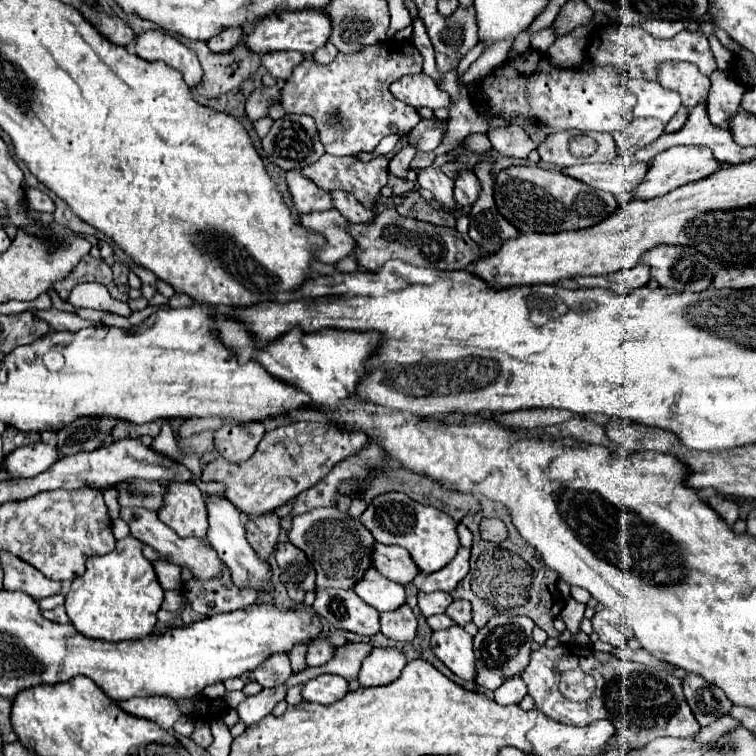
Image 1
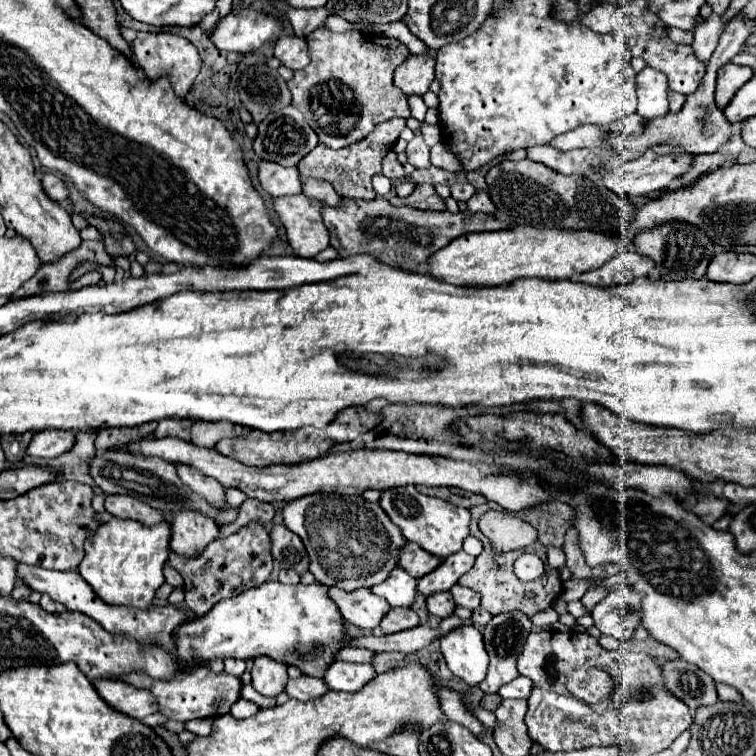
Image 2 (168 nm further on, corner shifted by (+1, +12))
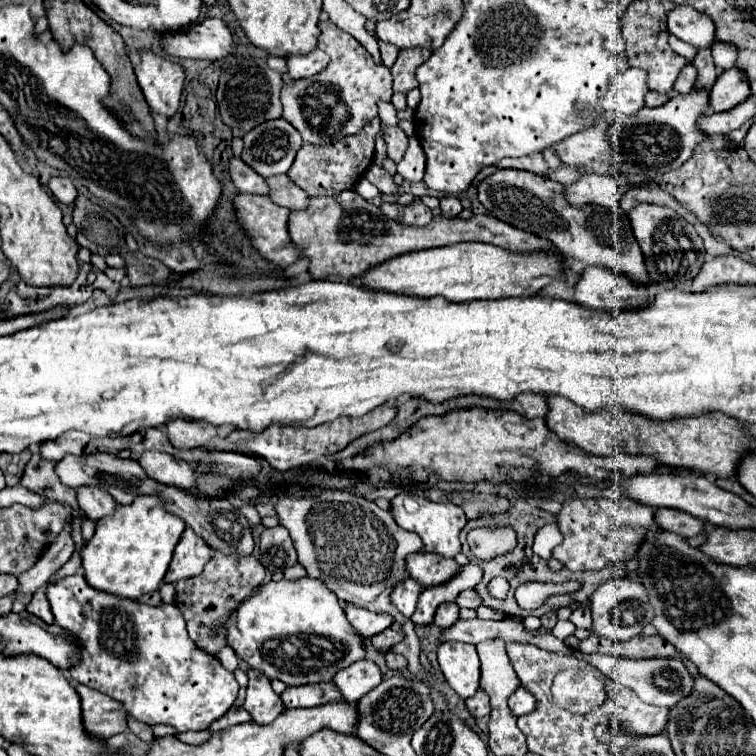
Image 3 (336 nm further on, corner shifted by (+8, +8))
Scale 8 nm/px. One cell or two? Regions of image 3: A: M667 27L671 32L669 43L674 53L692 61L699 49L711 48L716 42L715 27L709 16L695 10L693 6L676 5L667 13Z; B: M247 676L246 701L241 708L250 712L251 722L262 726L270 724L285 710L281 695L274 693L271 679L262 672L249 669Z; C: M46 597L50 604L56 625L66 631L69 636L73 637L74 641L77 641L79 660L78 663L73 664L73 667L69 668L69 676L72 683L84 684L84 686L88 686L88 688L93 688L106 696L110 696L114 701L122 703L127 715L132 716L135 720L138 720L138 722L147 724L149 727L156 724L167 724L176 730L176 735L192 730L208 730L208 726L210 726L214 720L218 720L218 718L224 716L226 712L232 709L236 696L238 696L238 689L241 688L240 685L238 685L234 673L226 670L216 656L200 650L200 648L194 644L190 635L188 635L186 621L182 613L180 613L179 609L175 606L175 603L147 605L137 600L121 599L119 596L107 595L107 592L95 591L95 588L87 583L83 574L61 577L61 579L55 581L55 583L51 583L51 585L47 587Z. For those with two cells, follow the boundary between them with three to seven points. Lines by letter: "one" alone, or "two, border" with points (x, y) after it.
A: two, border (671, 35), (675, 35), (699, 48)
B: one
C: one

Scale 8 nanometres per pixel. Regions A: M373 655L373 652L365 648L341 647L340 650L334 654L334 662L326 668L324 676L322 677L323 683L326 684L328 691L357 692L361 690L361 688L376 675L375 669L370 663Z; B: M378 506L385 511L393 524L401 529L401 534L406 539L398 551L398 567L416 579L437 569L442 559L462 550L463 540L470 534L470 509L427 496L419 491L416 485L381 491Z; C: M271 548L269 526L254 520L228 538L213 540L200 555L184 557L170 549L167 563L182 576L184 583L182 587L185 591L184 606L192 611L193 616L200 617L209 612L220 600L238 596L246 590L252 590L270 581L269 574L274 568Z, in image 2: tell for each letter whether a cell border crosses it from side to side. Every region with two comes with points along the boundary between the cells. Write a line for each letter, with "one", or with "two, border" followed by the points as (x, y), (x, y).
A: two, border (334, 661), (341, 660), (359, 663), (367, 661), (369, 663)
B: two, border (406, 541), (413, 541), (435, 556), (442, 558)
C: one

